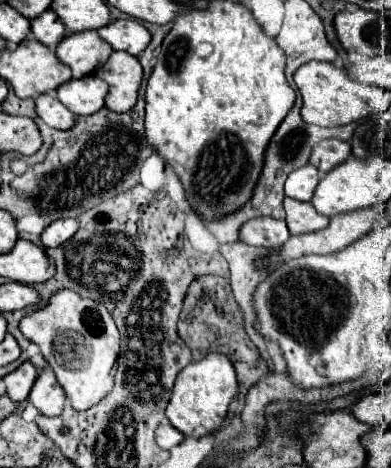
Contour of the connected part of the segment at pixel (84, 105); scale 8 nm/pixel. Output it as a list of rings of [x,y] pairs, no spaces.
[[[88,74],[86,78],[72,78],[72,82],[64,82],[64,86],[58,86],[54,94],[70,112],[86,116],[98,112],[104,106],[108,86],[96,74]]]

